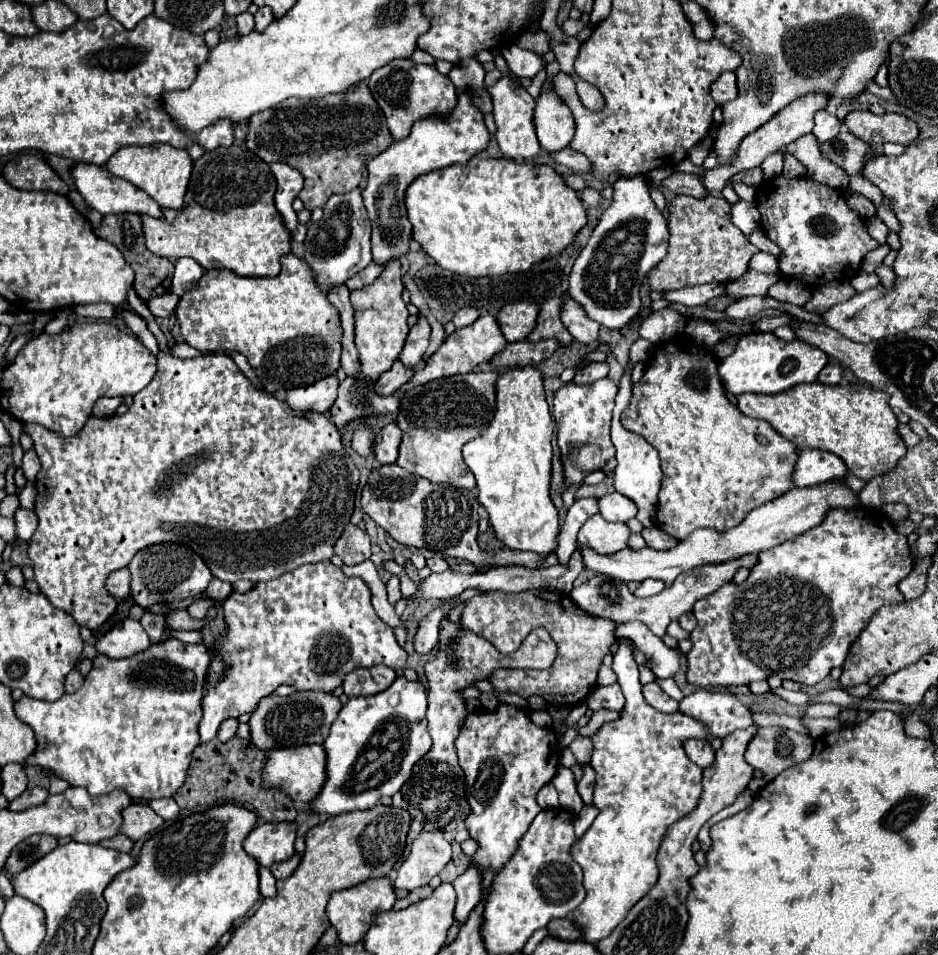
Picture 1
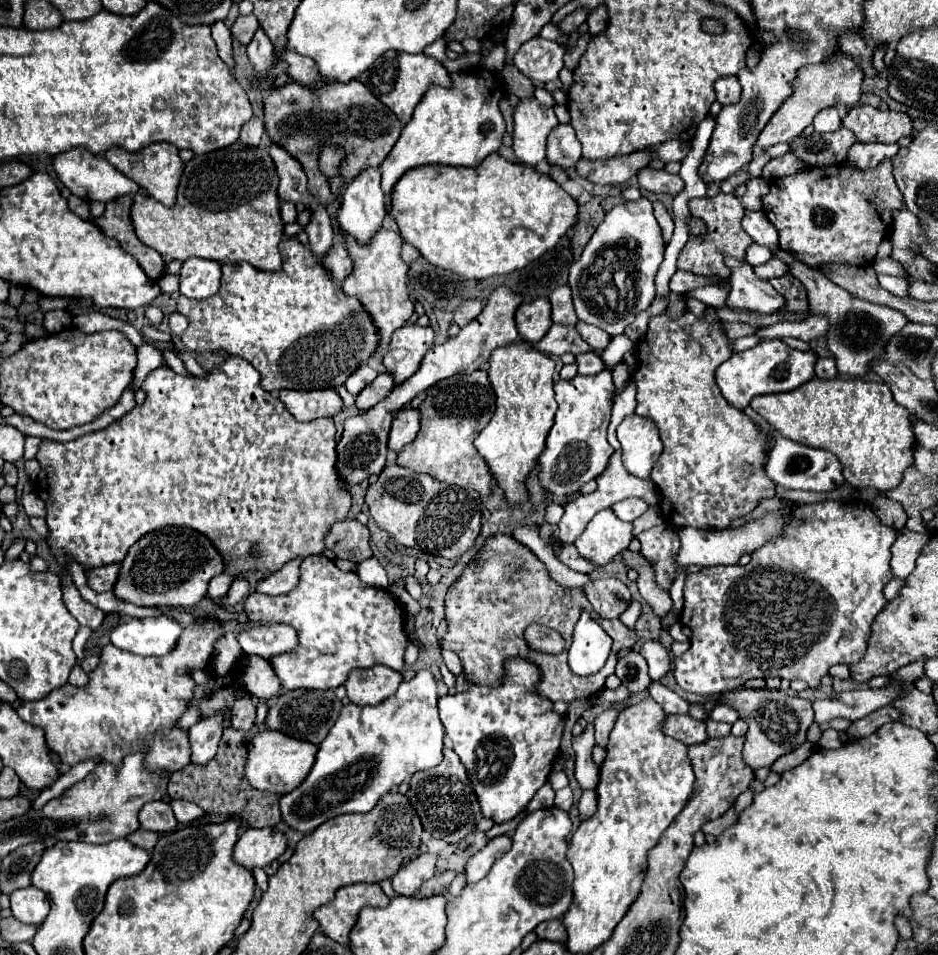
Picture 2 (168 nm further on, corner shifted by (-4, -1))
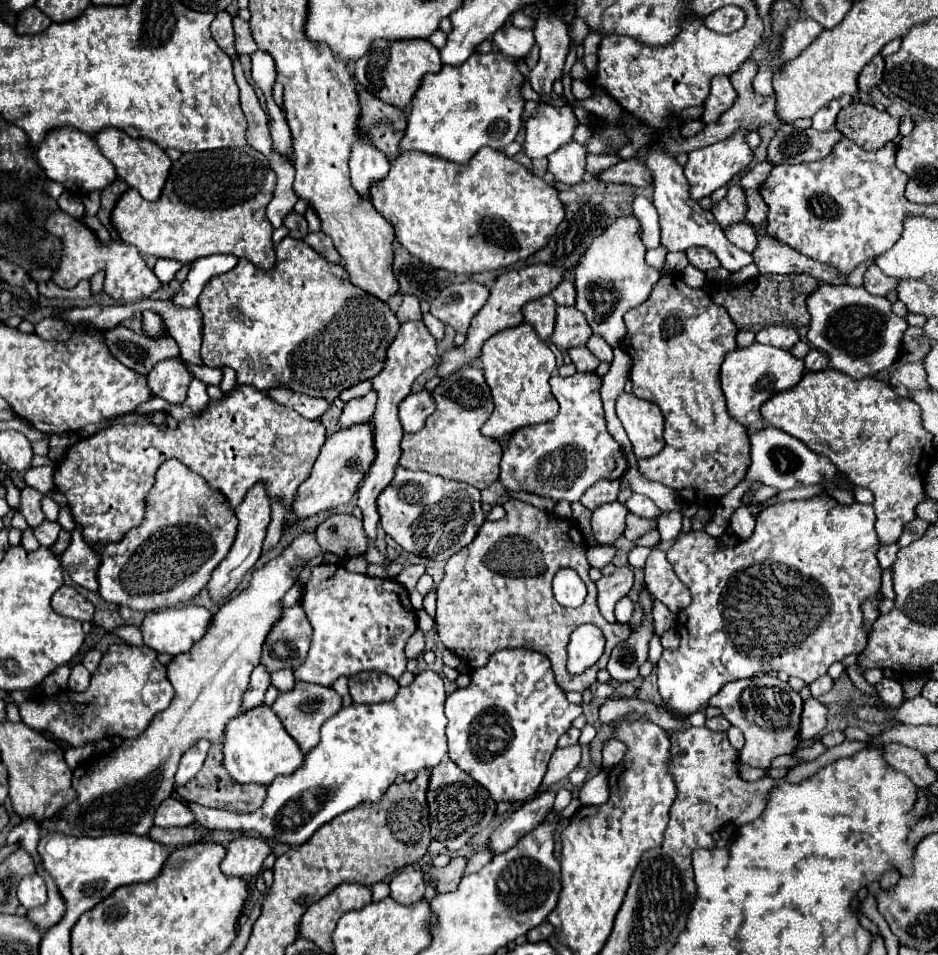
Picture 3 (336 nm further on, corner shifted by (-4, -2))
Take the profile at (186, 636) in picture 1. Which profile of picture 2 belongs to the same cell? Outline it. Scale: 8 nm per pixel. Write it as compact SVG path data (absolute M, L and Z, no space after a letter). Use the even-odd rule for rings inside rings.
M169 616L129 620L117 626L111 634L111 642L141 656L163 656L171 652L183 632L183 626Z

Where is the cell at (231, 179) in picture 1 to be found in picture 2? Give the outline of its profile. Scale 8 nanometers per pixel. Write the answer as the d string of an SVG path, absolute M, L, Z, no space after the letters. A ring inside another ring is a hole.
M235 142L229 148L193 156L185 164L181 184L177 188L175 206L167 208L147 194L135 194L131 222L139 240L157 250L167 260L185 262L191 256L217 260L221 264L235 264L245 260L259 270L279 270L281 254L277 250L277 244L283 238L283 222L279 216L279 200L275 200L277 184L279 176L269 152L263 146L245 146L241 142Z

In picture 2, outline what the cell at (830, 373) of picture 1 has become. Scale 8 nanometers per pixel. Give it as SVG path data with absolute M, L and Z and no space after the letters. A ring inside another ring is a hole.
M819 358L815 362L815 376L823 378L823 380L831 380L837 376L837 366L833 358Z

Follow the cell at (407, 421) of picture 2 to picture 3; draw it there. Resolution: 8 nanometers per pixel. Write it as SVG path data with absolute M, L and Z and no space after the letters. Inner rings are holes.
M413 393L399 403L399 421L405 433L415 433L425 425L425 419L435 411L431 393Z

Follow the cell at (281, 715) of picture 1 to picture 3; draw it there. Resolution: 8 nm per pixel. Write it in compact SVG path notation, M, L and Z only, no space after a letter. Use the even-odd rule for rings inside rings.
M295 683L291 693L281 693L277 701L271 705L275 715L281 719L285 731L297 739L297 745L303 753L309 753L315 743L319 743L319 729L321 725L341 709L341 697L331 687L319 687L315 683Z

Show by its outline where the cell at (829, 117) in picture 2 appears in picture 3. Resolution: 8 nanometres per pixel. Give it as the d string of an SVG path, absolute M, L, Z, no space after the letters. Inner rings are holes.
M831 101L827 107L819 109L815 115L813 115L813 129L817 131L827 131L827 129L833 129L835 127L835 121L837 121L837 115L841 111L841 105L839 101Z

